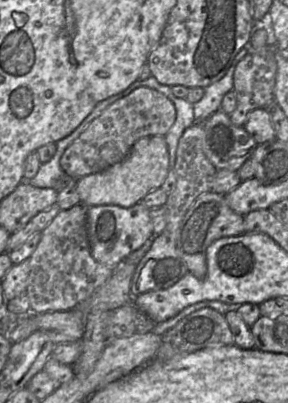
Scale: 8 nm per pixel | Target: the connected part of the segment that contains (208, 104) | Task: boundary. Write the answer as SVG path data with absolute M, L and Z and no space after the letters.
M244 46L235 56L225 76L204 88L205 92L201 100L193 104L195 122L205 122L209 116L220 110L223 97L233 90L235 68L249 51L250 47Z

